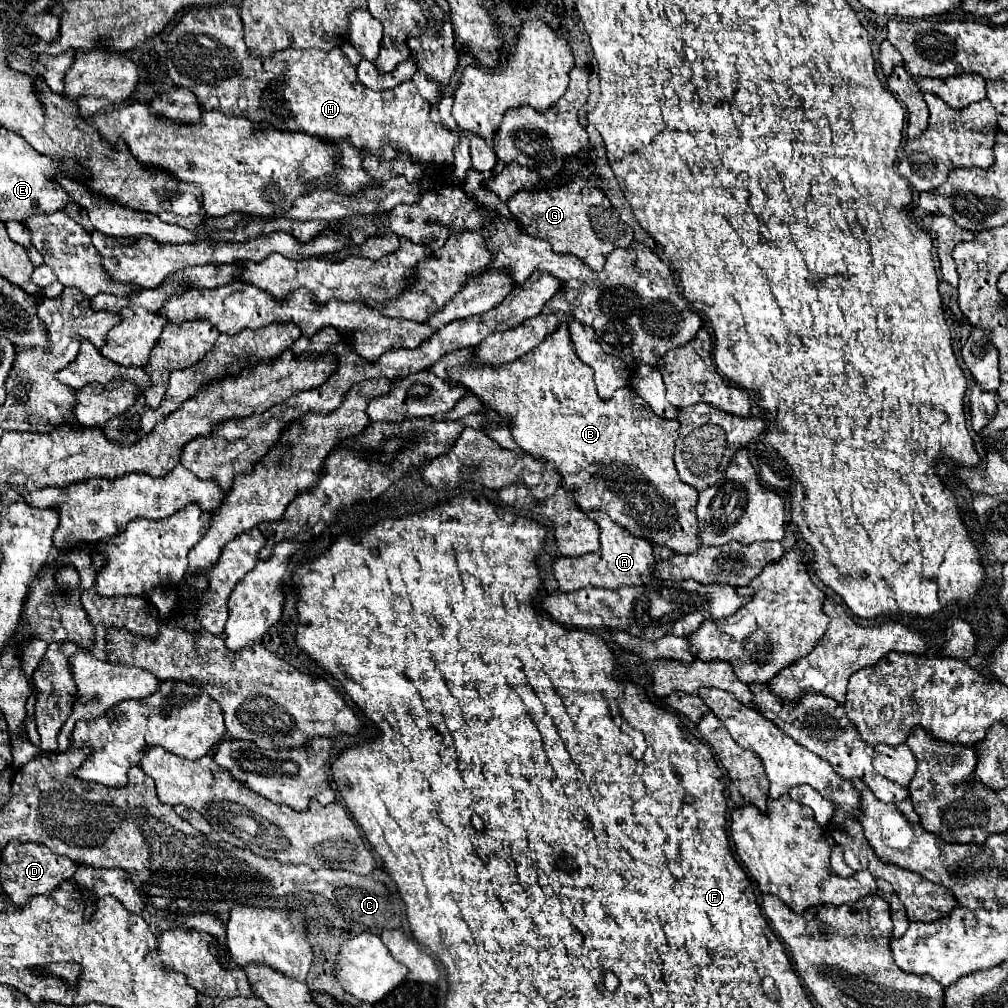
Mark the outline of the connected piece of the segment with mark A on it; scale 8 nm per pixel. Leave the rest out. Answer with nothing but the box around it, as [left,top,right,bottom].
[552,512,654,592]

